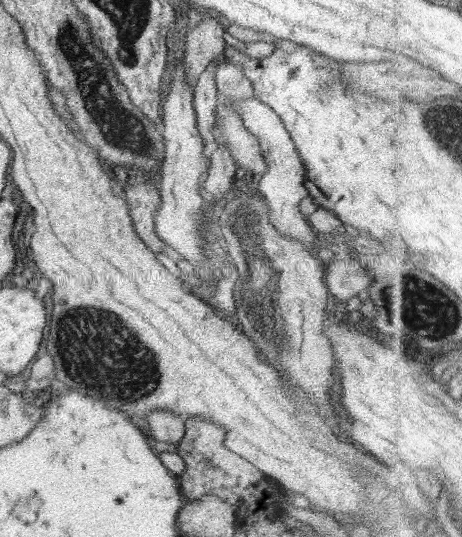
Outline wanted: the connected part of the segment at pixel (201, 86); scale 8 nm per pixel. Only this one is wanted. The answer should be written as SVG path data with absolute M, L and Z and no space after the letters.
M213 58L198 74L196 83L192 86L192 106L196 115L196 128L204 143L203 153L207 157L217 146L213 138L212 127L215 121L214 109L219 102L219 93L216 91L214 82L214 71L219 62L218 58Z

